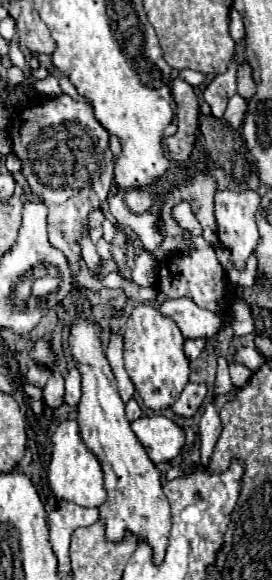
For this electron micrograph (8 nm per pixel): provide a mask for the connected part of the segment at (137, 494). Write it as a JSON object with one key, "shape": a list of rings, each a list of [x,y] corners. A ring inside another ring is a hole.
{"shape":[[[78,294],[76,302],[82,306],[82,314],[76,318],[72,326],[70,348],[82,372],[82,400],[78,404],[78,426],[82,442],[100,460],[104,472],[104,488],[108,492],[108,500],[98,508],[100,522],[104,524],[106,538],[110,542],[120,542],[130,534],[138,536],[138,540],[148,542],[148,546],[154,552],[152,560],[160,564],[164,560],[170,536],[170,504],[162,492],[160,470],[148,458],[144,446],[134,436],[130,422],[124,414],[124,402],[120,400],[120,394],[116,390],[112,368],[100,348],[98,328],[86,320],[90,306],[86,304],[82,294]]]}

